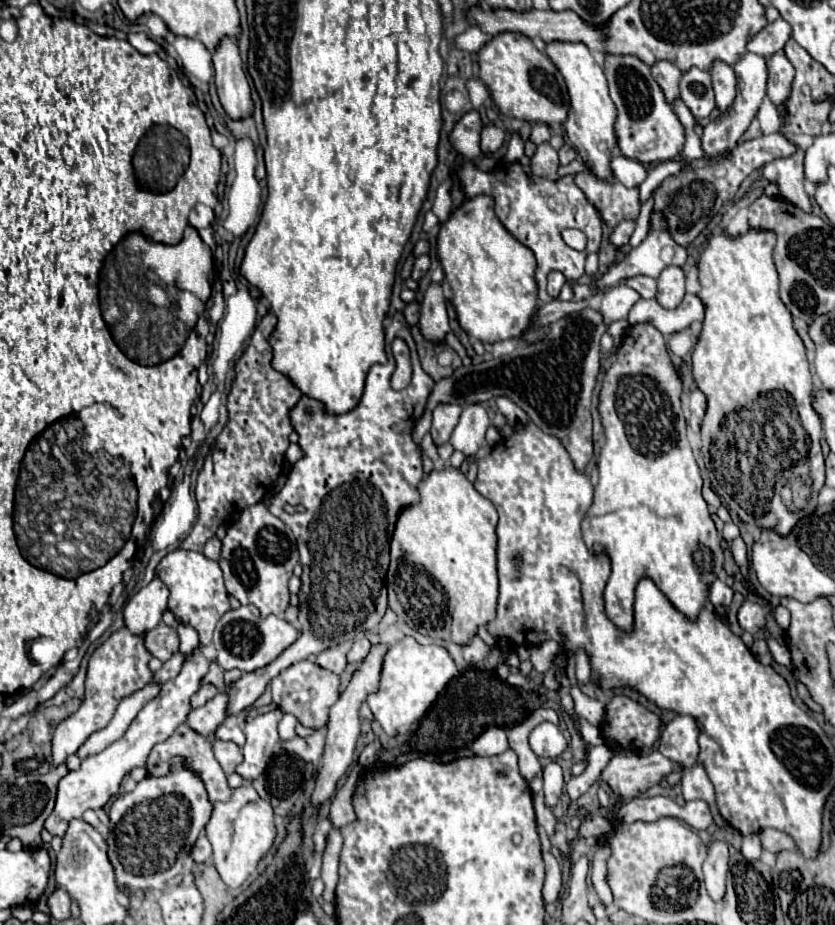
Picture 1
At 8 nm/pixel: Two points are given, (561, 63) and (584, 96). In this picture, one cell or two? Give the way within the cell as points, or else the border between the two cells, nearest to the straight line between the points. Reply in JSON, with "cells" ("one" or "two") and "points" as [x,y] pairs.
{"cells":"one","points":[[576,79]]}

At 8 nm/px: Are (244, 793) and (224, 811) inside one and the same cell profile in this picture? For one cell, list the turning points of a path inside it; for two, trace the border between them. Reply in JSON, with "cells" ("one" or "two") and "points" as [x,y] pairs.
{"cells":"one","points":[[236,805]]}

